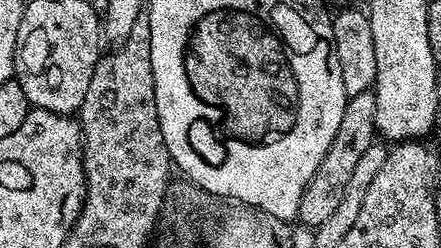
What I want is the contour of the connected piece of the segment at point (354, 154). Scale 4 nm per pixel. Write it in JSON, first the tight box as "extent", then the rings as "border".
{"extent":[297,91,377,229],"border":[[[364,91],[346,98],[343,109],[343,121],[339,121],[339,130],[335,133],[335,141],[331,141],[331,149],[319,161],[319,169],[315,169],[315,177],[307,181],[307,189],[303,189],[303,201],[299,201],[297,219],[306,227],[316,229],[335,213],[339,201],[343,201],[343,193],[347,189],[347,181],[351,181],[351,173],[359,157],[375,142],[377,126],[375,125],[375,97],[372,91]]]}

